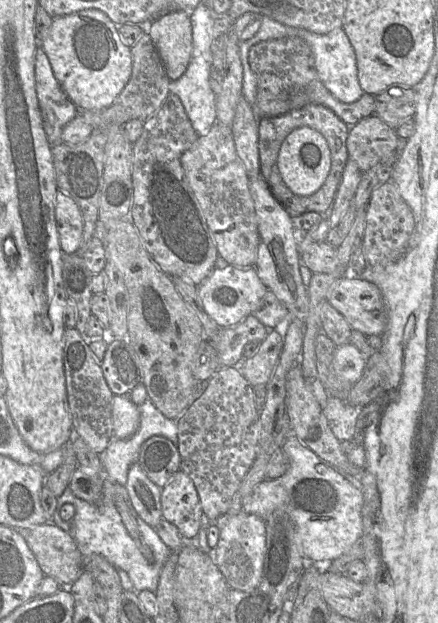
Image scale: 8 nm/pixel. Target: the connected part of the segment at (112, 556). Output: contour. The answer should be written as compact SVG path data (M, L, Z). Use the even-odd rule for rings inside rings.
M105 474L103 475L102 497L98 503L93 504L76 497L68 487L62 495L57 497L56 509L60 511L66 503L73 504L75 507L75 516L71 520L71 530L68 533L73 537L82 556L97 554L106 558L117 569L124 591L156 591L161 569L172 550L160 539L155 529L137 514L125 486L120 485ZM115 495L121 495L132 514L134 514L139 531L154 554L153 563L149 563L145 559L134 540L128 534L122 522L121 515L115 506Z

